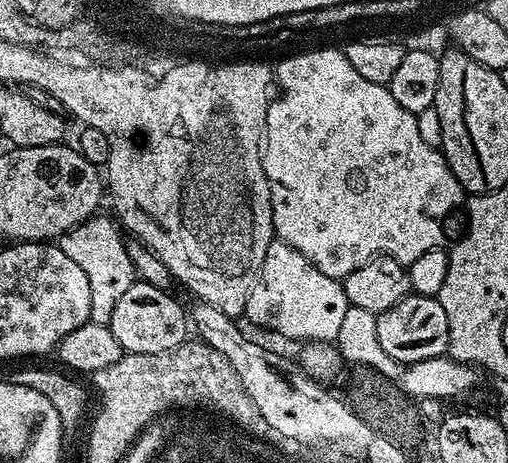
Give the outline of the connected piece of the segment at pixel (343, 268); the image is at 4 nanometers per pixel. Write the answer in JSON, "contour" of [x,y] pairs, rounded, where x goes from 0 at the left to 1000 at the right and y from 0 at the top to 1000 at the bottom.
{"contour":[[[667,99],[630,102],[624,110],[598,110],[593,119],[575,119],[569,127],[555,130],[551,138],[541,138],[539,160],[547,181],[547,203],[528,229],[524,244],[516,341],[535,419],[535,495],[541,514],[587,538],[587,546],[594,546],[594,555],[602,555],[602,564],[610,564],[628,585],[642,590],[642,598],[671,607],[689,590],[697,590],[697,581],[720,572],[746,549],[776,555],[797,572],[813,572],[811,568],[823,566],[841,542],[854,540],[874,516],[874,471],[906,436],[906,445],[915,436],[917,415],[906,402],[902,382],[894,382],[894,374],[884,365],[882,350],[874,346],[872,324],[856,315],[850,320],[835,302],[835,292],[827,285],[829,259],[799,235],[791,235],[783,218],[776,218],[776,201],[768,201],[764,186],[720,175],[720,166],[709,164],[705,149],[689,140],[689,132]]]}

